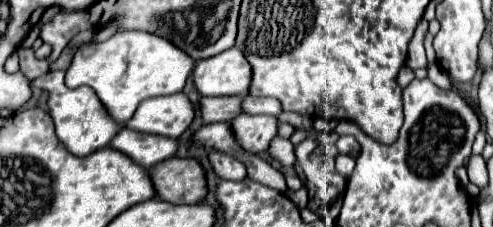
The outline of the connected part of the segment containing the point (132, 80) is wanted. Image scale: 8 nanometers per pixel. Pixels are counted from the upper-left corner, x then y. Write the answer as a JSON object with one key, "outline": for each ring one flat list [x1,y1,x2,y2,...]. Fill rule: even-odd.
{"outline":[[126,30,106,41,90,42,78,48,66,72,66,86,78,88,86,84,94,88,108,114,116,122,128,122,142,100,182,92,192,70,194,60,190,60,180,48,174,48,168,40,148,32]]}

